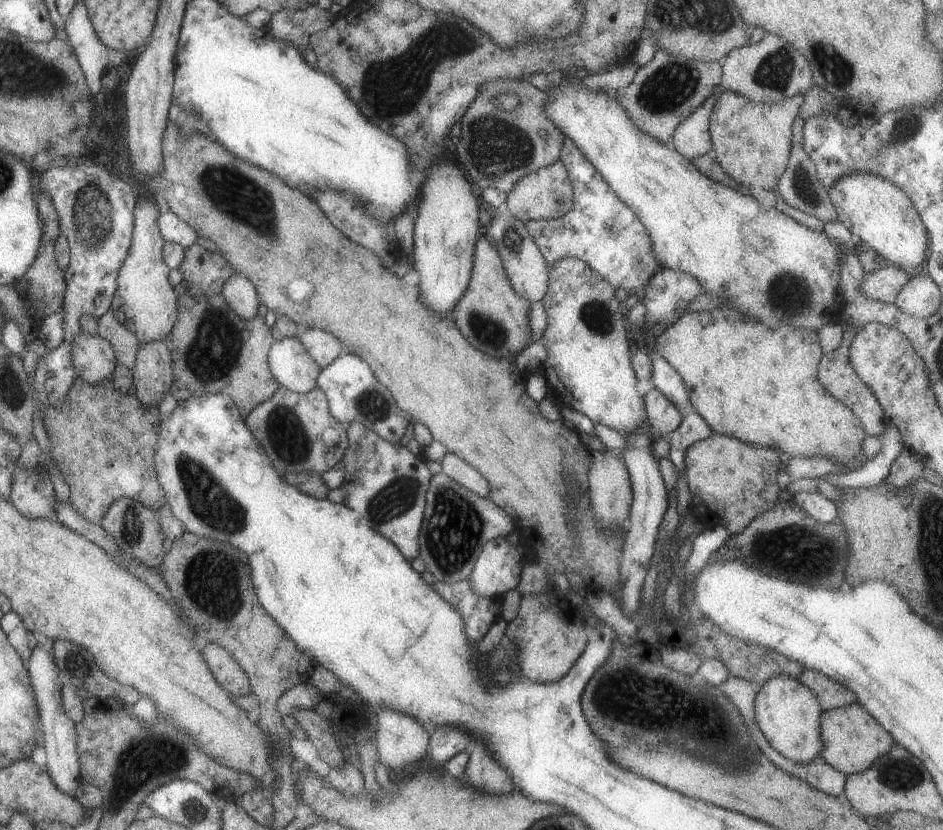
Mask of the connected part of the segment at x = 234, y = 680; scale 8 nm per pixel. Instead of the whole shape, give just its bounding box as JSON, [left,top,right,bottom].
[202,643,251,696]

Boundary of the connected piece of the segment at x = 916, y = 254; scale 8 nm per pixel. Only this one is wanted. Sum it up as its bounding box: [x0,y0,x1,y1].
[827,172,927,270]

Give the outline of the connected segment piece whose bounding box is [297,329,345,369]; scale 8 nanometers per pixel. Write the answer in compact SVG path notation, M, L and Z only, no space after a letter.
M306 329L297 338L301 346L305 348L305 352L311 356L311 360L321 369L329 366L333 360L337 359L337 356L345 352L341 342L323 330Z

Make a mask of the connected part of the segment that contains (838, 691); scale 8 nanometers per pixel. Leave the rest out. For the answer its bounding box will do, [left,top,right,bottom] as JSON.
[797,669,856,711]

